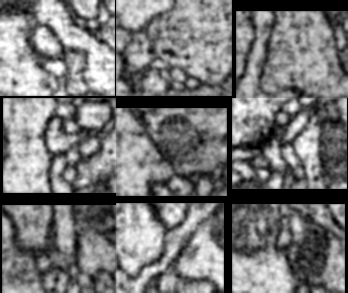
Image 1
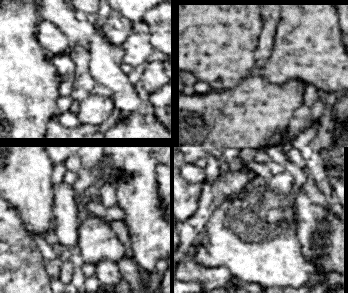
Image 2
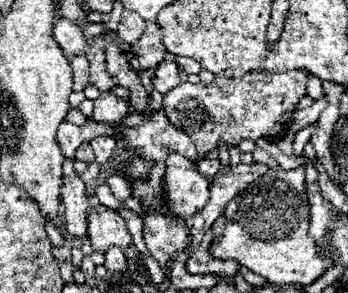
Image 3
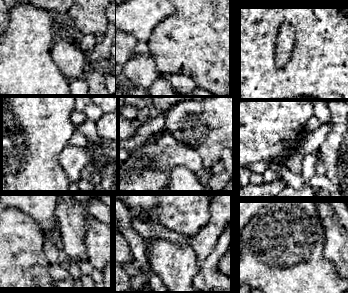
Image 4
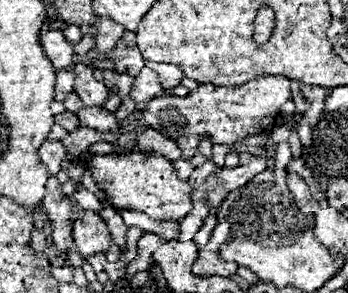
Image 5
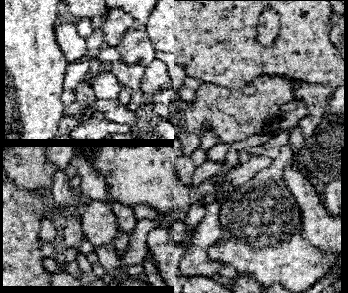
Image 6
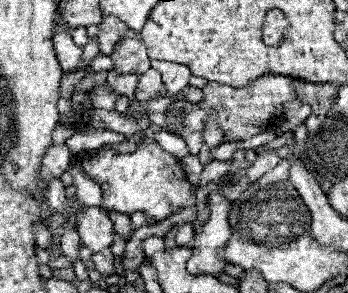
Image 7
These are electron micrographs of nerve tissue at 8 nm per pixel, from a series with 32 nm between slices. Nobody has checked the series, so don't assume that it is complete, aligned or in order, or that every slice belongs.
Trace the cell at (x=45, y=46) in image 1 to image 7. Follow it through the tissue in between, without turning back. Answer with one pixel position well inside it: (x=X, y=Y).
(x=69, y=54)

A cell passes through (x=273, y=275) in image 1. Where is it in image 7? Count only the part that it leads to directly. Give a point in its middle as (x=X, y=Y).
(x=272, y=227)

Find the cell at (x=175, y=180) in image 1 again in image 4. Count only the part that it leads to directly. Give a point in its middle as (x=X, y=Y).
(x=218, y=182)

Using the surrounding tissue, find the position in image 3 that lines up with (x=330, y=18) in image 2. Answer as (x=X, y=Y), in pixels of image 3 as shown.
(x=337, y=9)

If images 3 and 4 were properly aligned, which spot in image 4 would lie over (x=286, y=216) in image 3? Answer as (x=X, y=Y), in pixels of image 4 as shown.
(x=299, y=240)

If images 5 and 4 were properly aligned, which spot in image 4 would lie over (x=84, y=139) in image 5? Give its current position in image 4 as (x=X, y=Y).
(x=103, y=148)

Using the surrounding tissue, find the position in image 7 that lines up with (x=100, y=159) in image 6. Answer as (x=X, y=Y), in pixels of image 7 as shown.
(x=97, y=166)

